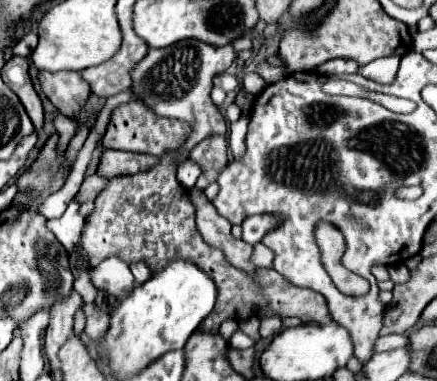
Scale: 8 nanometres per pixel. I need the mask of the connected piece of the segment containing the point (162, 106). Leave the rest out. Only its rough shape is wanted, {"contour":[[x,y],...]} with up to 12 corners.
{"contour":[[177,41],[129,71],[137,101],[193,125],[179,161],[227,123],[209,99],[231,45]]}

